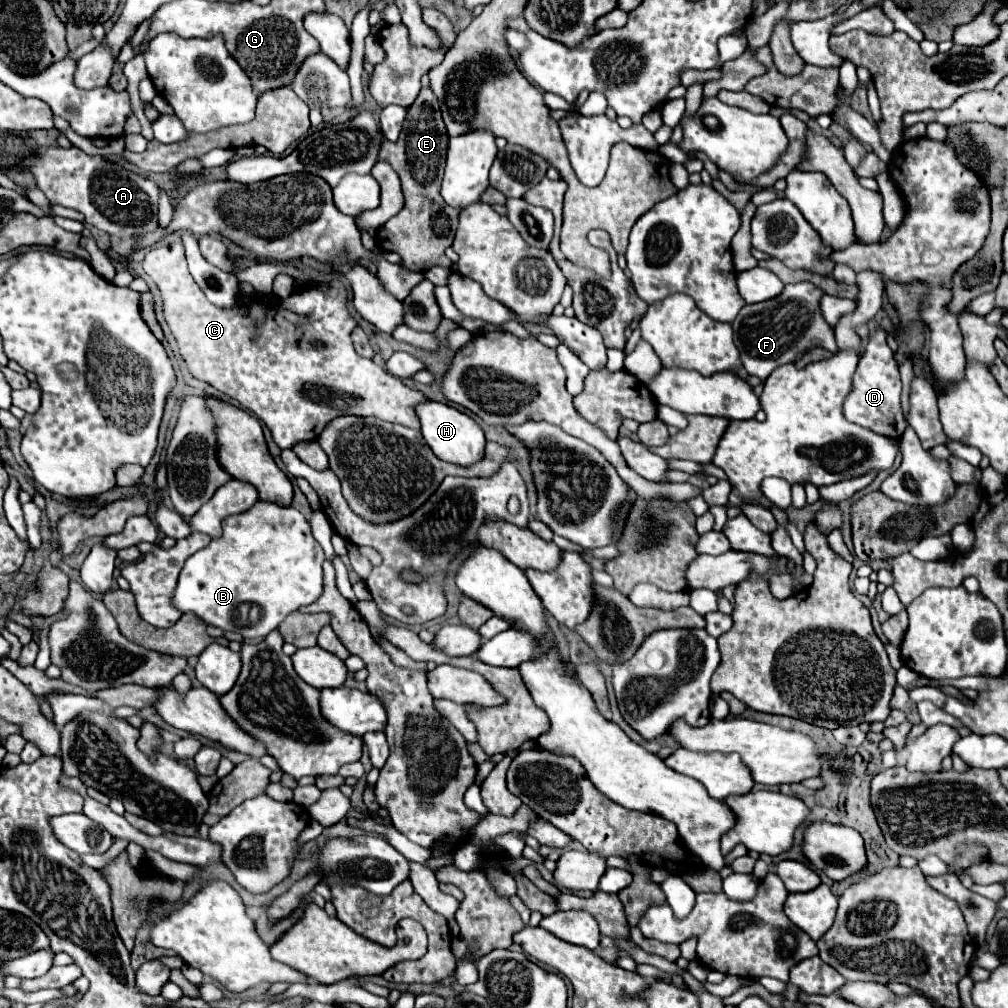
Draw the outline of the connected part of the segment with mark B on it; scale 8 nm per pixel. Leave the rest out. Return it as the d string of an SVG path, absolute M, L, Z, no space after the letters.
M259 500L247 512L229 516L223 520L223 536L211 540L209 546L187 558L179 584L173 596L173 604L185 614L193 612L203 622L219 626L223 630L239 632L243 638L267 636L275 630L291 612L305 604L313 604L323 592L323 562L325 554L321 544L313 538L311 526L305 516L293 506L279 506Z

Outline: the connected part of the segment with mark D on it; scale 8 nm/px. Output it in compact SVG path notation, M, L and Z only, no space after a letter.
M877 330L861 354L857 374L855 374L855 384L853 392L845 400L843 412L849 422L855 422L859 426L865 426L873 432L885 434L889 438L901 438L905 430L905 420L903 420L903 410L901 410L901 380L899 380L899 366L893 358L891 348L885 342L887 334L883 330Z

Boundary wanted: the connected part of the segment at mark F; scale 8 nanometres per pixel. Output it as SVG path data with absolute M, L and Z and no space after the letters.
M813 282L785 284L779 296L757 304L745 304L741 308L741 314L733 322L733 332L743 366L751 376L765 380L777 366L793 362L801 350L809 350L813 346L837 350L833 328L825 322L821 314L819 300L823 294L825 292L813 286Z

